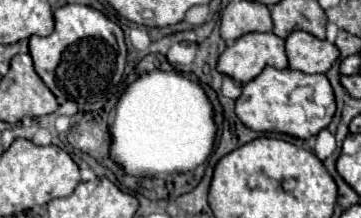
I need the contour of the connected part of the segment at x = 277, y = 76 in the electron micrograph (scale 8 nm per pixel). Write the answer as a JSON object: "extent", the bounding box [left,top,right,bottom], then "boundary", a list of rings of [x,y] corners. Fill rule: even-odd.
{"extent":[235,66,335,140],"boundary":[[[267,66],[257,78],[243,84],[243,94],[237,98],[235,112],[237,112],[239,120],[251,130],[281,132],[281,134],[287,134],[287,136],[293,136],[293,138],[307,140],[311,136],[317,136],[319,130],[327,128],[327,124],[331,122],[331,118],[335,114],[335,96],[333,96],[333,88],[331,88],[325,74],[303,74],[303,72],[291,70],[291,68],[277,70],[277,68]],[[297,86],[311,86],[315,90],[315,102],[325,108],[323,118],[307,118],[303,106],[289,104],[289,94]]]}

